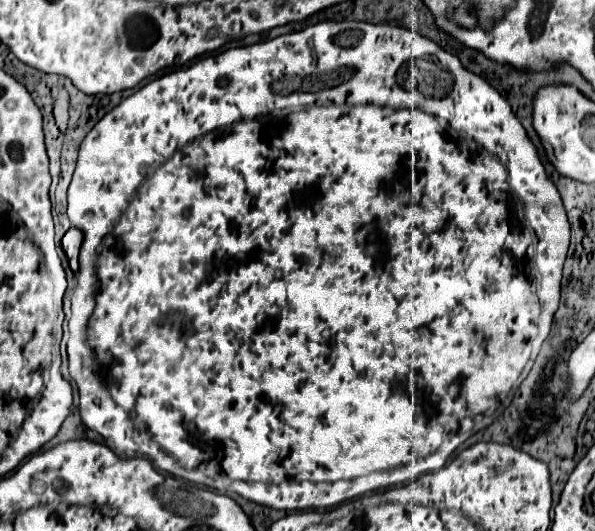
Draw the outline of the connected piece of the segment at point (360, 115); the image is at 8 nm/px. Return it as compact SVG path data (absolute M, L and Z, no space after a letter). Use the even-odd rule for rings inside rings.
M324 21L296 33L280 35L276 39L226 49L218 55L208 55L200 61L194 61L176 69L174 73L162 75L146 83L132 97L124 99L118 107L106 113L82 141L76 171L68 189L68 219L76 229L84 233L84 243L80 249L80 271L76 275L78 285L72 295L72 317L68 323L68 329L70 329L68 373L78 385L78 393L80 393L78 413L84 425L100 433L118 457L146 457L159 471L180 478L186 483L204 485L204 487L208 487L208 477L228 475L230 479L220 477L220 487L232 487L232 491L236 491L248 501L254 501L272 509L284 509L284 511L334 507L346 499L352 499L358 495L364 496L376 489L405 484L416 480L422 474L439 470L444 467L458 445L462 445L470 436L486 429L496 417L500 417L532 369L541 346L551 331L552 315L556 313L560 303L562 265L570 245L570 223L566 219L560 193L556 185L552 183L552 179L548 177L536 145L528 139L526 129L514 115L508 101L482 77L464 69L456 55L444 51L434 41L406 27L360 23L360 21ZM526 223L530 225L532 233L536 233L538 237L536 255L534 255L536 265L532 263L532 257L528 257L530 235L526 233Z

